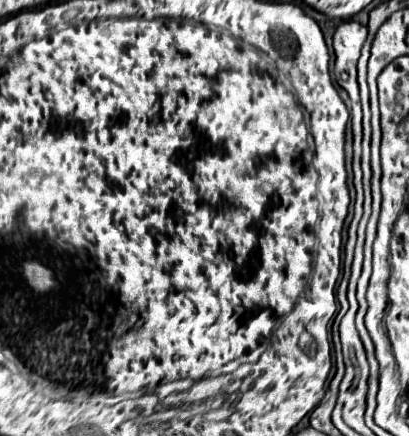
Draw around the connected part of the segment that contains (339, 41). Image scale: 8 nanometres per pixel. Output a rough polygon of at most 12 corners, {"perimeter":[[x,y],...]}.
{"perimeter":[[341,22],[333,36],[335,80],[351,98],[353,138],[361,140],[357,60],[367,26]]}

